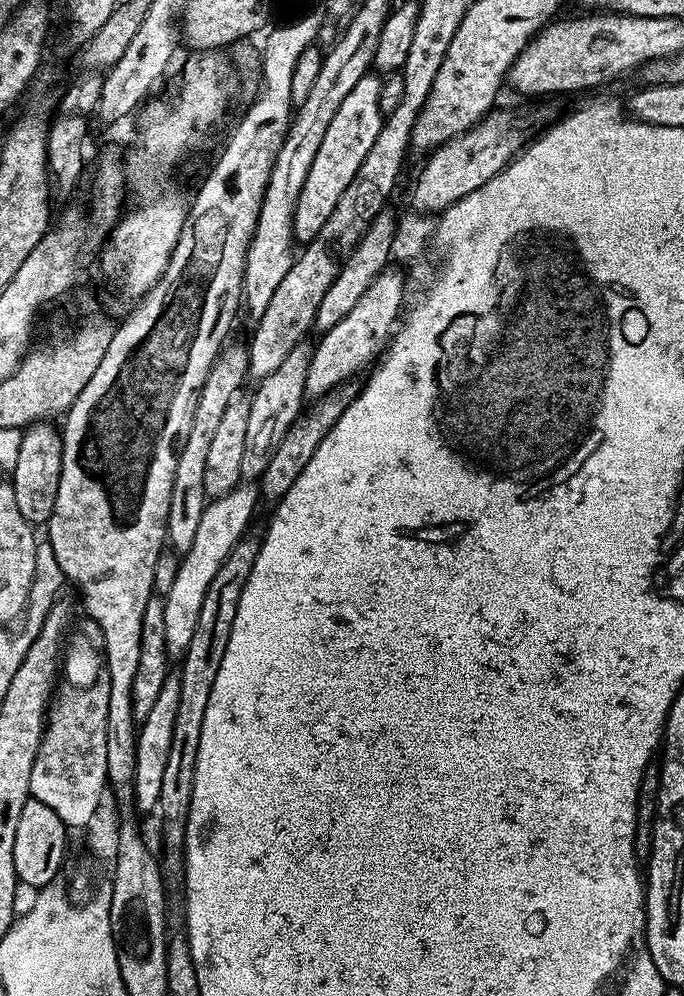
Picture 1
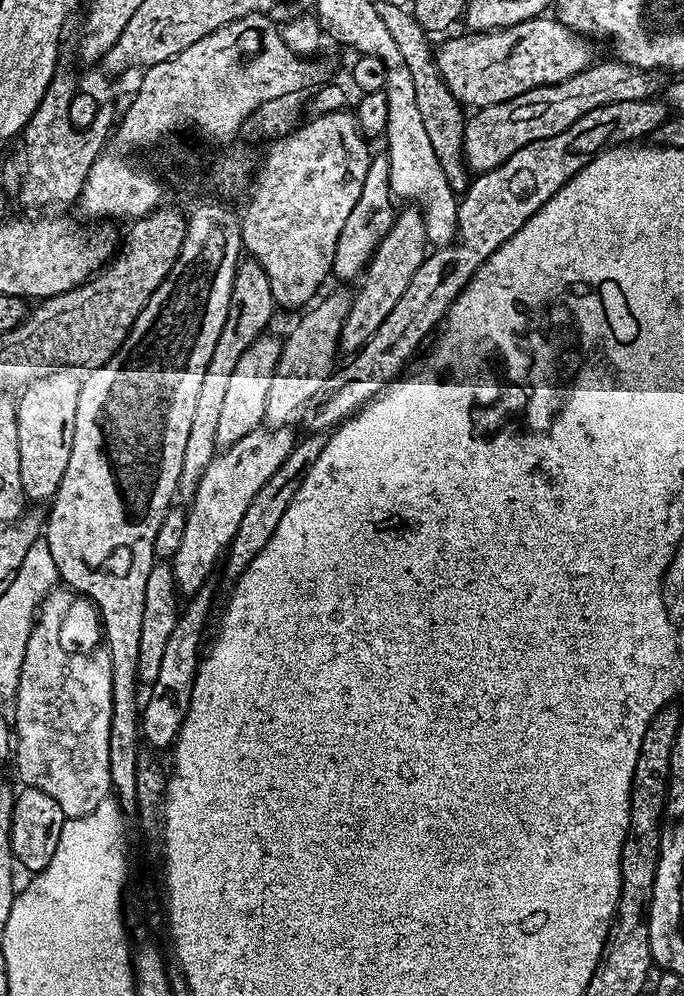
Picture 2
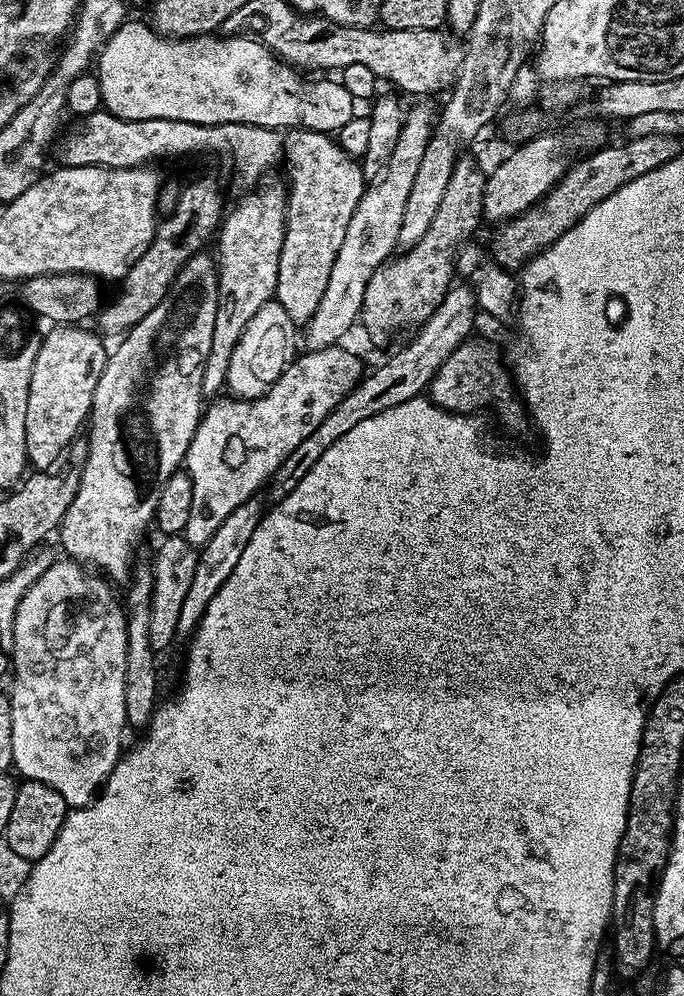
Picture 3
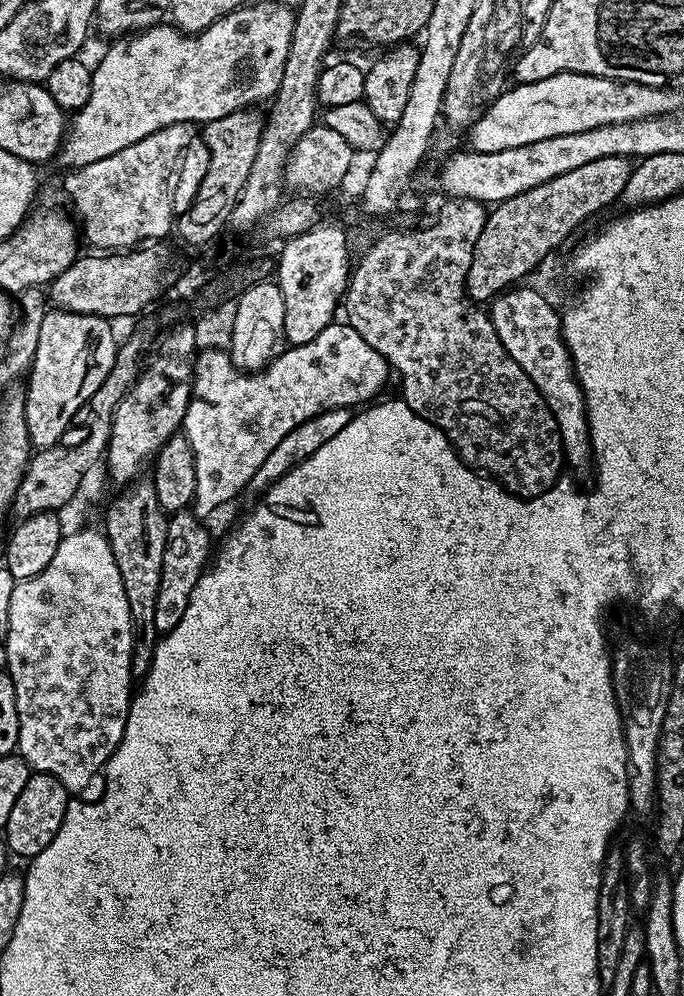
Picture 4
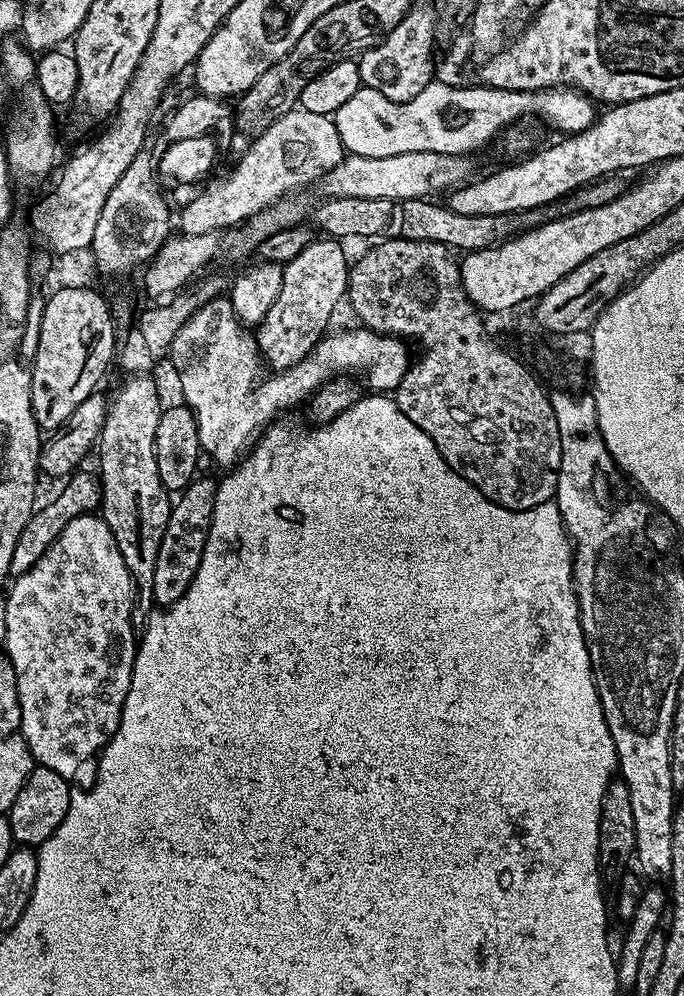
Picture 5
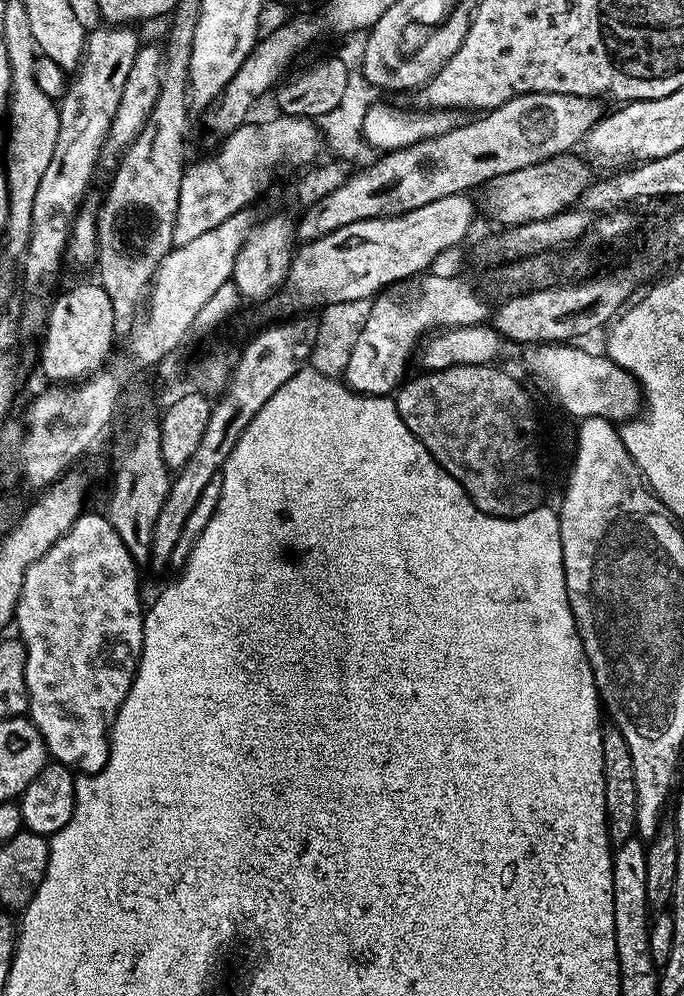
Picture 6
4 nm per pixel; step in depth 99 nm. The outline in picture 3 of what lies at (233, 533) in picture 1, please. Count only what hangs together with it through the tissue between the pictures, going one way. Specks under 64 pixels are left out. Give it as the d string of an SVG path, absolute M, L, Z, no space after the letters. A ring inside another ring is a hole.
M344 347L301 351L278 378L278 382L266 390L266 394L253 400L216 400L203 409L186 457L186 471L193 480L193 497L190 518L186 521L182 535L189 542L197 546L210 542L210 538L214 538L214 530L218 530L218 526L222 526L222 522L226 522L226 518L230 518L230 514L242 506L242 502L257 495L263 484L265 487L266 481L276 473L276 467L295 450L298 442L310 438L310 434L322 426L322 418L330 415L334 406L338 406L338 402L342 402L342 398L346 398L346 394L350 394L350 390L360 383L366 367L350 349Z

